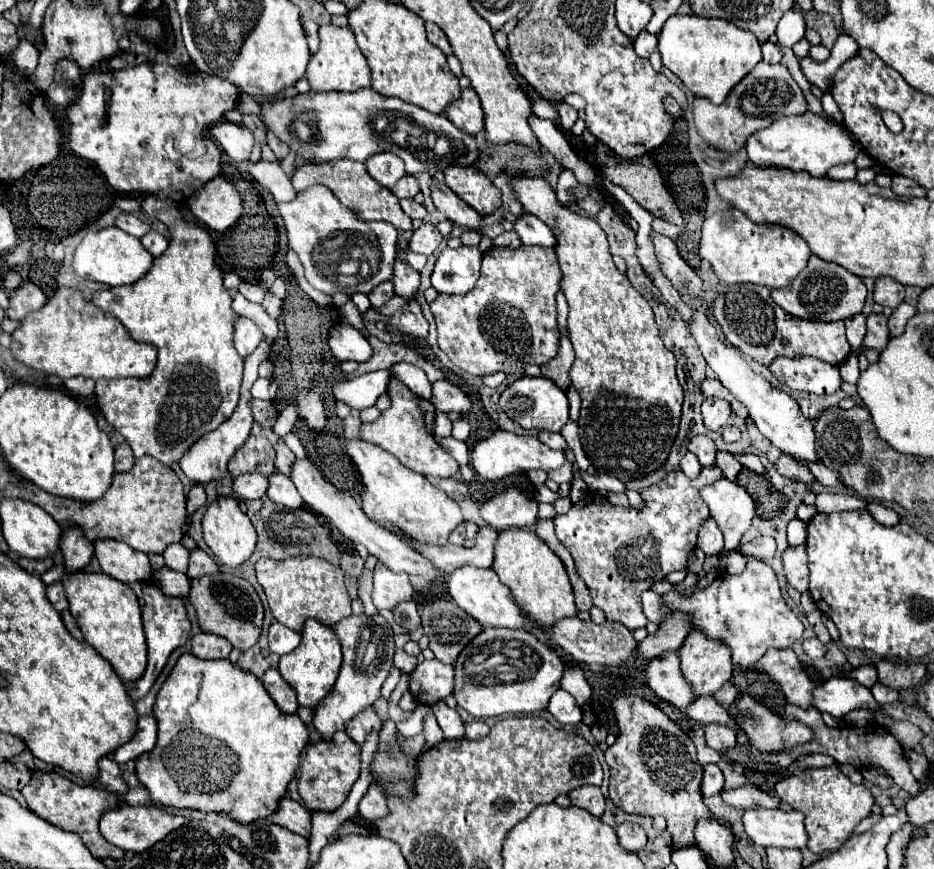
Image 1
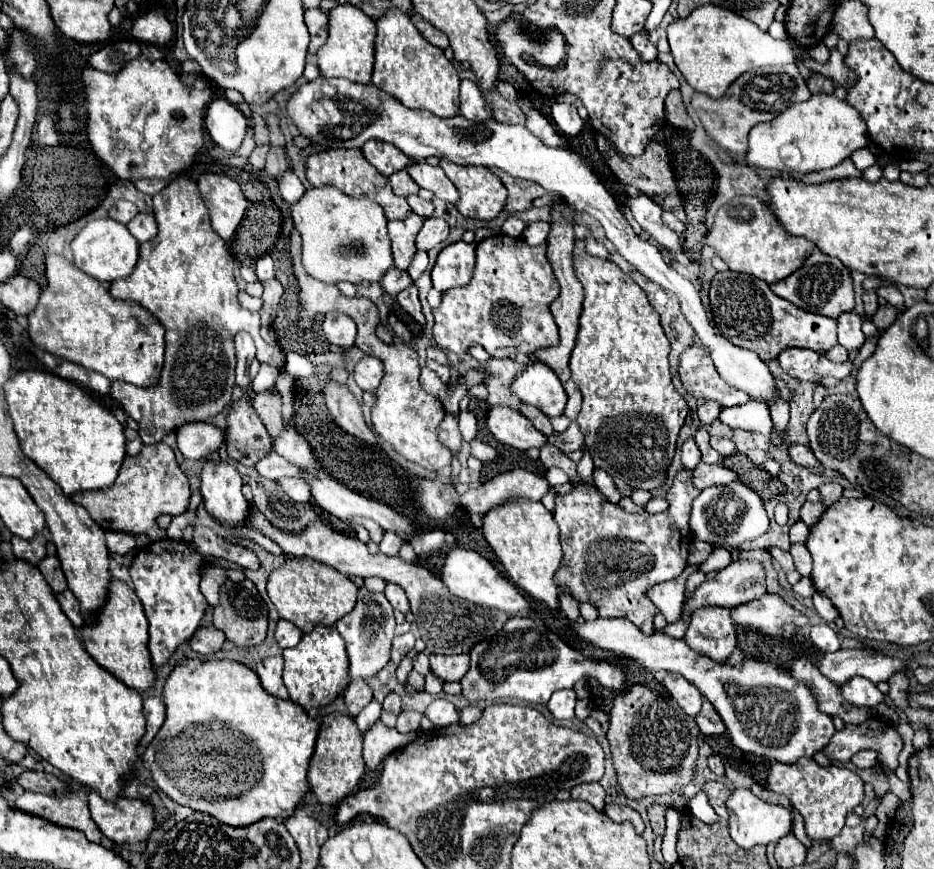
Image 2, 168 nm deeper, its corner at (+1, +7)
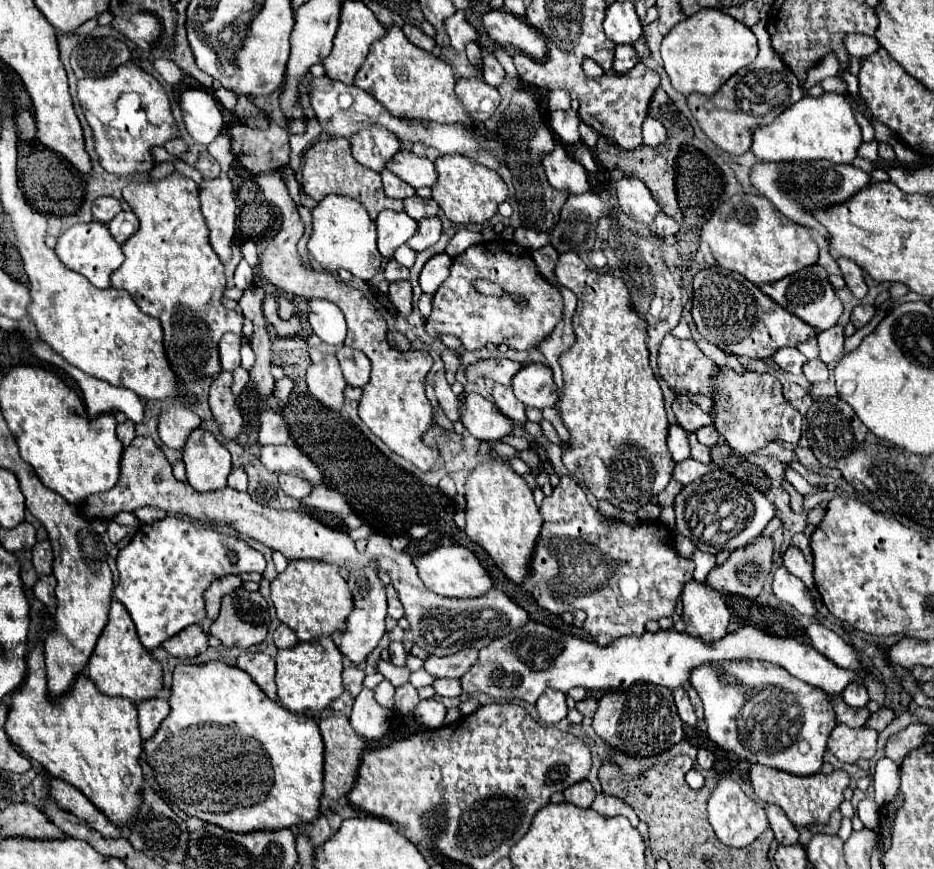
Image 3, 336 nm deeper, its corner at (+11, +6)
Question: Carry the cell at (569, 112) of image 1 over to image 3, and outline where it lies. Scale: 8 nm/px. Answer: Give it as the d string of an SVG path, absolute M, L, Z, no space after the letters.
M574 109L552 111L550 113L550 127L554 129L554 133L564 143L576 143L580 139L578 125L580 125L580 117L578 117L578 113Z

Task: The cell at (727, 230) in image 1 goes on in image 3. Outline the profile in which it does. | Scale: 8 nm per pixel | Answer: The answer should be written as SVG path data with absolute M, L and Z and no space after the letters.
M740 193L738 201L724 203L704 223L700 237L724 269L738 271L754 285L774 283L818 261L818 245L812 241L808 229L784 217L762 195Z

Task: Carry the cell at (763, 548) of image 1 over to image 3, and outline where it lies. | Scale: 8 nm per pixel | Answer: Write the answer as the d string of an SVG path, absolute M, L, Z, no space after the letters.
M776 569L772 589L774 595L780 601L790 603L800 613L804 613L804 615L814 615L816 613L812 597L810 597L810 591L806 589L806 585L802 587L802 581L796 575L786 571L786 569Z

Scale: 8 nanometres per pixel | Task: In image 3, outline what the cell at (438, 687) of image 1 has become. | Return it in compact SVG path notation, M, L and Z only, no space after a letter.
M468 647L468 649L462 649L450 657L434 657L430 655L426 661L424 661L424 669L434 675L434 677L452 677L452 679L458 679L462 677L470 665L474 665L478 657L478 651Z

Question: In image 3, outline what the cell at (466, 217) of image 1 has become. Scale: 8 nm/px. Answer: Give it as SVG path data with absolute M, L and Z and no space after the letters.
M400 149L396 153L396 157L388 163L388 169L398 175L402 181L406 181L408 185L412 185L414 189L420 187L432 187L436 185L436 169L434 163L422 157L416 157L412 151L408 149Z

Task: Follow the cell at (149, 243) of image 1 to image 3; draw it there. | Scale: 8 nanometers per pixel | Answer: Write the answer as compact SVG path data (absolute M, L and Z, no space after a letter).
M122 211L108 223L108 227L110 227L112 237L122 245L128 241L128 237L132 237L138 231L140 221L132 211Z

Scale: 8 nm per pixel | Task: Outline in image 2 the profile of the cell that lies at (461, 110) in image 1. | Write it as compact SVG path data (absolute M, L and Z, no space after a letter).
M462 80L460 86L460 114L468 120L484 122L492 118L492 108L486 104L486 98L480 86L472 80Z

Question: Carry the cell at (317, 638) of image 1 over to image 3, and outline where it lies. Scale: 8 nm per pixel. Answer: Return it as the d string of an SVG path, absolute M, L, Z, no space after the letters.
M320 637L308 643L298 643L292 649L280 649L276 657L276 685L284 709L308 717L318 717L330 701L340 697L342 689L342 653L332 637Z

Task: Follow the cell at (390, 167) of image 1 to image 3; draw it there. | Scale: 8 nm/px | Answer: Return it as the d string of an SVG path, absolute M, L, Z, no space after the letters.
M362 129L350 139L350 143L354 159L376 173L382 173L382 169L400 151L400 143L392 133L388 133L388 129Z

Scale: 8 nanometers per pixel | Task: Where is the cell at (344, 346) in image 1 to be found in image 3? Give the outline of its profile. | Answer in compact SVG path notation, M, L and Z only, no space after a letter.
M310 301L308 321L314 333L328 345L344 345L346 321L342 311L330 301Z

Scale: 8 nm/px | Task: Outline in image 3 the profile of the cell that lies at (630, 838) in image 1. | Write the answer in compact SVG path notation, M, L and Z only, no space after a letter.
M600 793L600 795L596 795L596 799L594 799L594 803L592 803L592 809L594 809L596 813L604 815L604 817L616 817L616 815L622 815L622 817L626 817L626 819L632 823L632 827L638 825L636 813L634 813L624 801L620 801L618 797Z

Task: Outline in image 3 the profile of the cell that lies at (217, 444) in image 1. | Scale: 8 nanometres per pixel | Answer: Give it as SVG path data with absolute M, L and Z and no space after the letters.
M170 407L158 417L158 435L164 445L172 449L182 449L190 433L200 427L200 417L184 407Z

